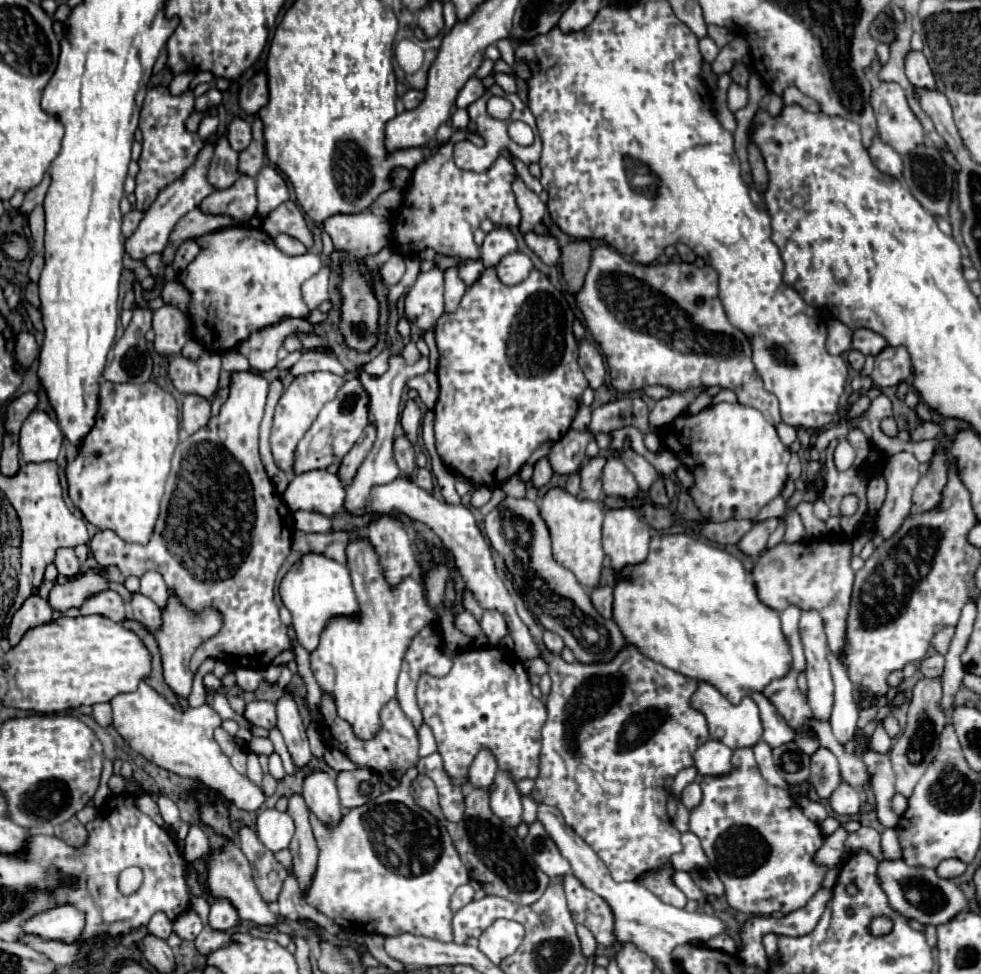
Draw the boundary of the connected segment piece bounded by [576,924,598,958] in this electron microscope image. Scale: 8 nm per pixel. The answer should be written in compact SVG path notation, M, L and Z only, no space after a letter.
M576 926L576 934L580 936L580 948L582 948L582 952L584 952L584 956L586 958L590 958L590 956L594 956L596 954L596 948L598 948L598 942L594 940L594 936L592 936L592 932L586 928L586 926Z

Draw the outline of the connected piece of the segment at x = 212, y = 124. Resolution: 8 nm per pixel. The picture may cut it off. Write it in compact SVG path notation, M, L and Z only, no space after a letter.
M206 116L206 118L202 118L202 122L198 126L200 140L206 140L208 136L212 136L216 132L216 128L218 128L218 116Z

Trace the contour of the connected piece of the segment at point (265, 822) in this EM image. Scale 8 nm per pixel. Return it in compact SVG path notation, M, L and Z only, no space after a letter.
M276 808L264 810L258 816L256 832L268 850L278 852L282 848L288 848L294 836L294 820L286 812L280 812Z

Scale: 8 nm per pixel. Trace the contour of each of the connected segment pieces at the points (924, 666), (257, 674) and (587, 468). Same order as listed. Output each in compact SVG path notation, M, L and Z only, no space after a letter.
M928 654L920 662L918 668L926 678L940 678L944 674L944 656L942 654Z
M238 667L235 676L237 686L245 692L256 690L262 680L261 671L254 668Z
M596 456L590 458L588 464L582 466L580 476L582 476L582 492L578 498L588 498L588 500L598 500L602 496L602 468L606 464L606 458Z

